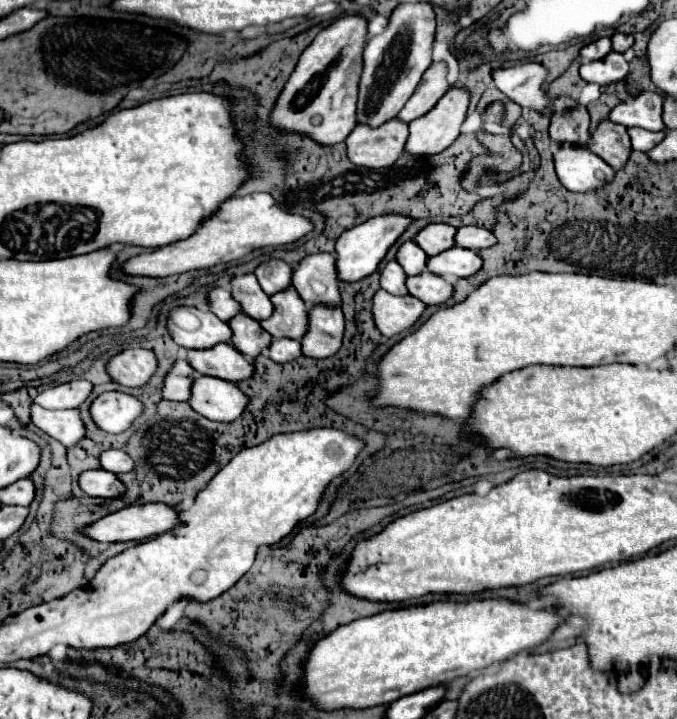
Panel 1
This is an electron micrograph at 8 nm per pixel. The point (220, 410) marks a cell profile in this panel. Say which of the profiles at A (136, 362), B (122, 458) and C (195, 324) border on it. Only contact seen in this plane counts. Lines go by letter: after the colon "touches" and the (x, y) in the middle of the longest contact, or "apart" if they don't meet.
A: apart
B: apart
C: apart

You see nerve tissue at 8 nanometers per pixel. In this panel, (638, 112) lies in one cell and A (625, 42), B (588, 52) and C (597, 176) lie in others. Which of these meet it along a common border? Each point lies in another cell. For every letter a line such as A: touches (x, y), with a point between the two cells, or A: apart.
A: apart
B: apart
C: apart

